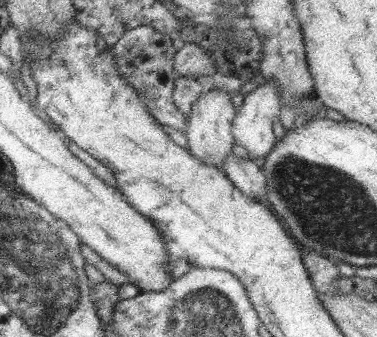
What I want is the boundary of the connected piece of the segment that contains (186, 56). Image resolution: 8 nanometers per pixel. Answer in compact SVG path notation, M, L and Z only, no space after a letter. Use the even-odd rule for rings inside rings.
M186 43L177 51L174 55L174 71L178 77L190 76L199 80L217 73L213 59L196 43Z

